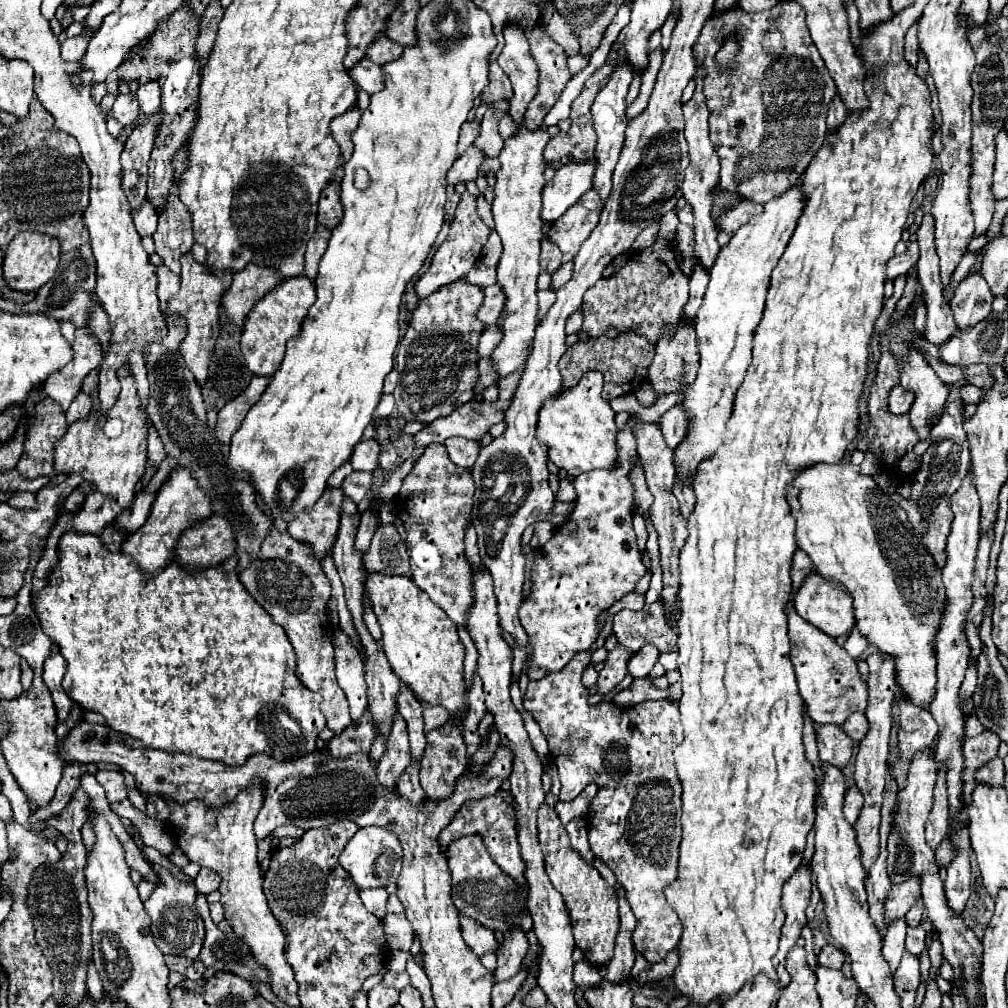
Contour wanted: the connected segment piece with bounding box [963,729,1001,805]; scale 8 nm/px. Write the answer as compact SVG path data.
M985 729L981 735L977 737L967 737L965 745L963 745L963 753L965 753L965 787L963 787L963 803L969 803L969 795L975 787L975 777L973 771L979 765L985 765L989 759L997 757L997 747L999 747L999 737L995 737L995 733L991 733L989 729Z

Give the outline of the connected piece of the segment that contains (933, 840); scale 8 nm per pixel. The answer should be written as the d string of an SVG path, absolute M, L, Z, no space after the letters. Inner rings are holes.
M941 767L939 769L939 775L937 775L937 785L935 785L935 801L933 801L933 809L931 809L931 815L927 819L927 845L935 851L941 841L945 839L947 835L947 787L945 787L945 769Z

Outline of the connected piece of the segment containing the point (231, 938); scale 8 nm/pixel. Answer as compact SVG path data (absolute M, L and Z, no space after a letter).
M197 893L195 907L203 917L205 925L205 943L199 953L199 959L205 967L213 967L219 971L235 973L247 981L265 981L269 983L267 971L255 963L249 947L235 933L221 933L213 919L209 917L209 905L203 893Z

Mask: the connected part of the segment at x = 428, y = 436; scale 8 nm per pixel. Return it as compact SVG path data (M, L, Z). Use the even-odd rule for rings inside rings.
M519 369L519 373L513 373L511 377L505 377L503 381L499 381L499 385L501 385L501 397L499 397L499 403L497 403L497 405L487 405L487 403L475 403L475 401L469 401L467 405L457 407L451 415L447 415L447 417L439 417L439 419L435 419L433 423L425 425L419 433L413 435L413 443L425 447L425 445L429 445L429 443L443 443L443 441L449 439L449 437L465 437L465 439L479 441L479 439L489 431L491 425L503 421L505 409L507 409L509 403L511 403L511 395L513 395L513 391L515 391L515 385L519 383L521 371L523 371L523 369Z

